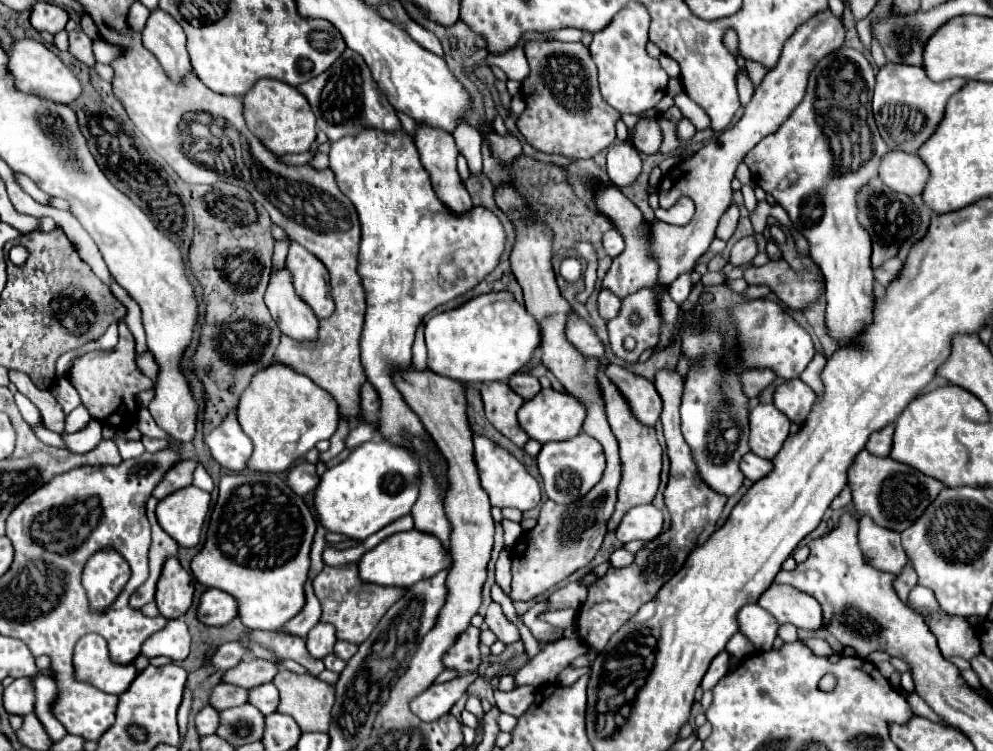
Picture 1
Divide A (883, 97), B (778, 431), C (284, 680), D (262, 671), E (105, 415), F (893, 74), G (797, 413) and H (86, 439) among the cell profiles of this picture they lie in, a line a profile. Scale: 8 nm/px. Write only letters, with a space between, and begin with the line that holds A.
A F
B
C
D
E
G
H

